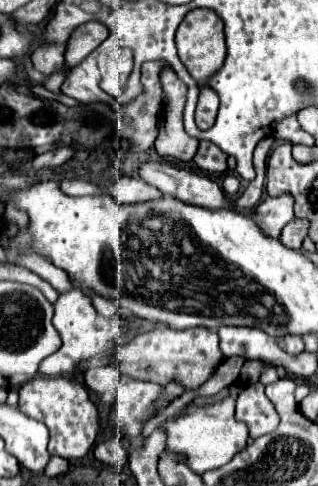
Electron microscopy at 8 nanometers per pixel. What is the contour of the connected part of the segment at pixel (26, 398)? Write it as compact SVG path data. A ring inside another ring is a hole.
M36 376L18 388L20 410L40 422L50 430L48 452L62 456L66 460L82 458L96 442L100 430L100 416L94 402L90 402L86 388L70 376Z

